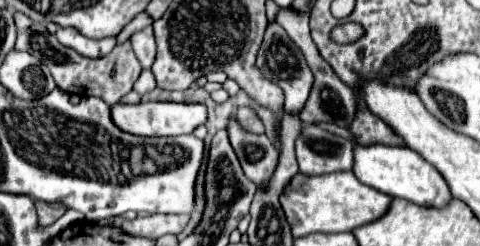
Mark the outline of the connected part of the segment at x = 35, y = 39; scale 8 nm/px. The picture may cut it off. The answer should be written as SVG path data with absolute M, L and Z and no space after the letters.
M28 28L28 30L18 32L16 50L30 52L32 56L48 62L58 88L62 88L64 92L78 94L78 96L98 96L98 98L106 100L106 104L110 104L110 106L114 106L124 94L128 94L132 90L134 82L138 80L138 76L142 72L130 40L126 40L124 44L116 44L108 56L86 58L86 56L78 54L76 50L60 44L54 34L48 34L48 32L40 34L40 32L34 32L34 28Z

